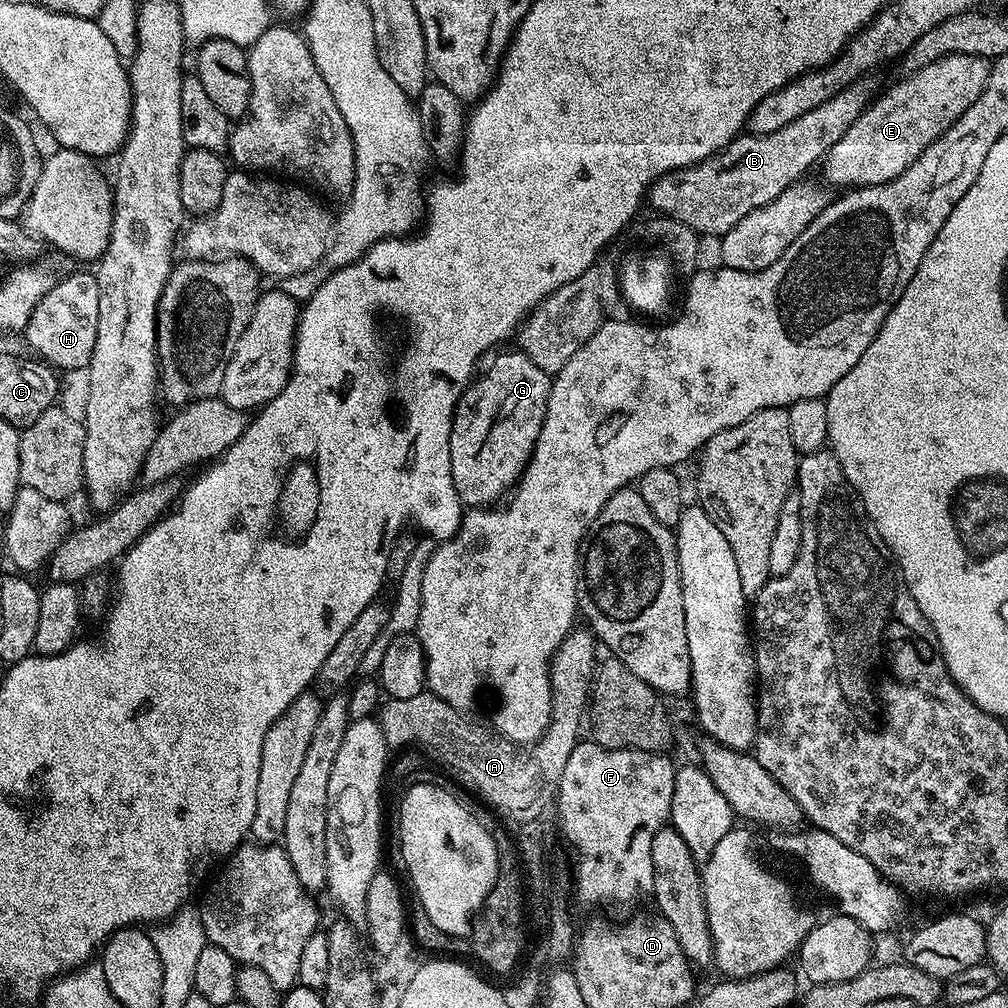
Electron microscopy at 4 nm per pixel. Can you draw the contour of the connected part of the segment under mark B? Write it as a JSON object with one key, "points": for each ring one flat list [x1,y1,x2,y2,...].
{"points":[[851,81,822,105,794,118,794,122,782,126,782,130,774,130,774,134,735,136,723,150,702,163,658,177,646,193,647,203,652,203,657,213,671,220,686,222,686,226,701,237,725,236,746,218,746,214,750,214,750,210,774,202,782,190,805,177,807,171,846,134,870,103,872,86,866,81]]}

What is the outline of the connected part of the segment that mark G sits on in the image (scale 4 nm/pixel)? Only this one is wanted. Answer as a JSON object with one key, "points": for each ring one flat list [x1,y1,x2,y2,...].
{"points":[[513,351,502,353,484,373,481,371,473,379,460,395,456,413,452,415,450,474,454,478,454,490,458,490,458,498,464,506,492,506,505,494,511,493,532,457,536,439,542,430,548,396,552,392,552,380,525,352]]}

